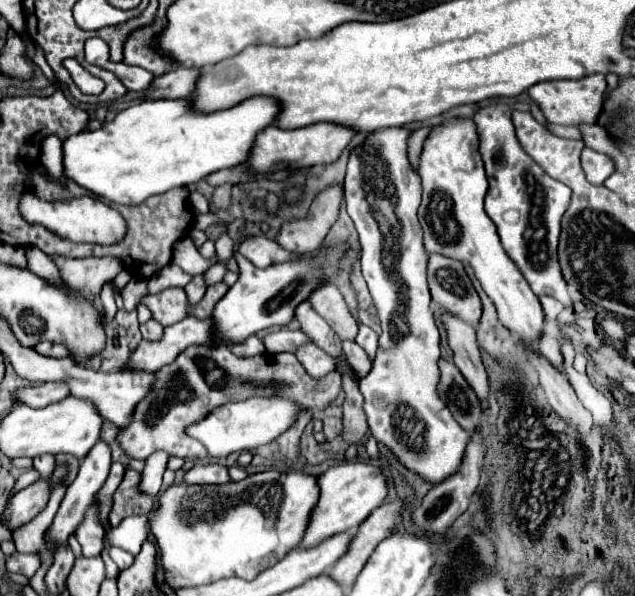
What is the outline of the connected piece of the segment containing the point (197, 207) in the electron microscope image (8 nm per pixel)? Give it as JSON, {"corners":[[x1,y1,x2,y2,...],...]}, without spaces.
{"corners":[[191,193,189,205,193,207,195,213,209,213,209,211,211,211,211,209,209,209,209,201,207,201,201,193]]}

